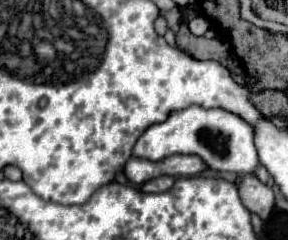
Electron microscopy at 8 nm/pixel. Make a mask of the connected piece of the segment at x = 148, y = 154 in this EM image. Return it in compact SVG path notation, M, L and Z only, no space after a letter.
M190 105L186 109L172 111L166 121L150 125L138 137L132 155L150 161L160 161L170 155L198 155L212 171L254 173L260 161L252 137L252 127L238 115L224 109L204 109L200 105Z

